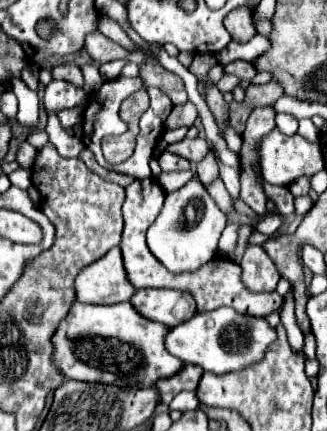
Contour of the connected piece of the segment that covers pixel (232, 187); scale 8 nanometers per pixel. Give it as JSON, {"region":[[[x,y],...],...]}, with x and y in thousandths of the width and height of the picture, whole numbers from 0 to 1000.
{"region":[[[657,341],[645,343],[670,383],[673,413],[709,459],[734,457],[734,394],[682,381]]]}

